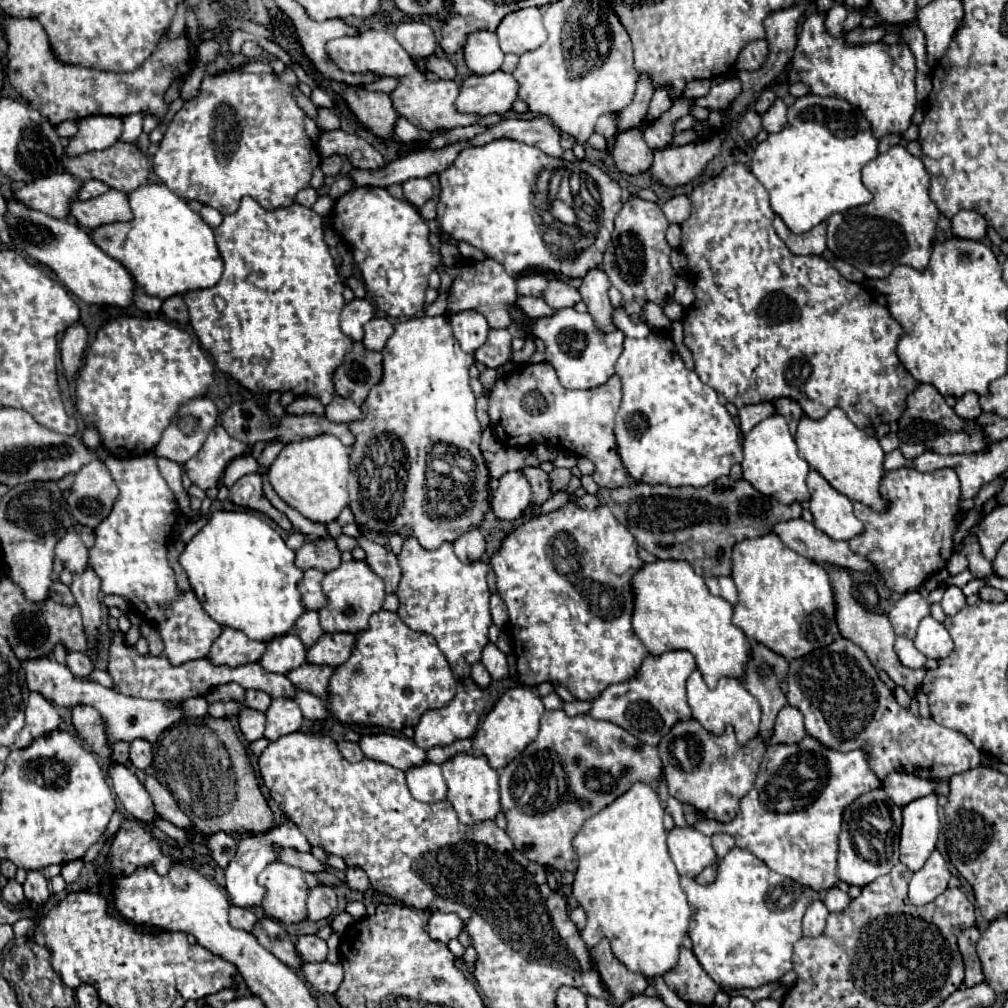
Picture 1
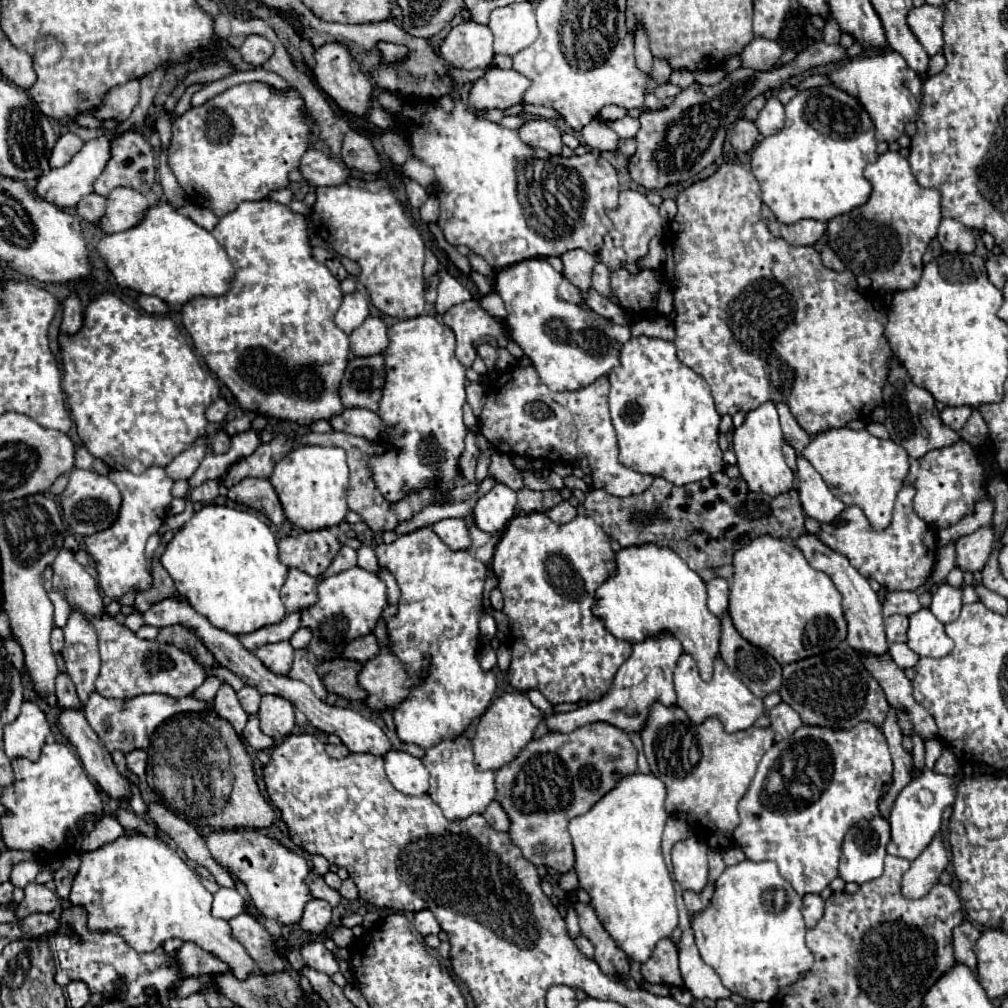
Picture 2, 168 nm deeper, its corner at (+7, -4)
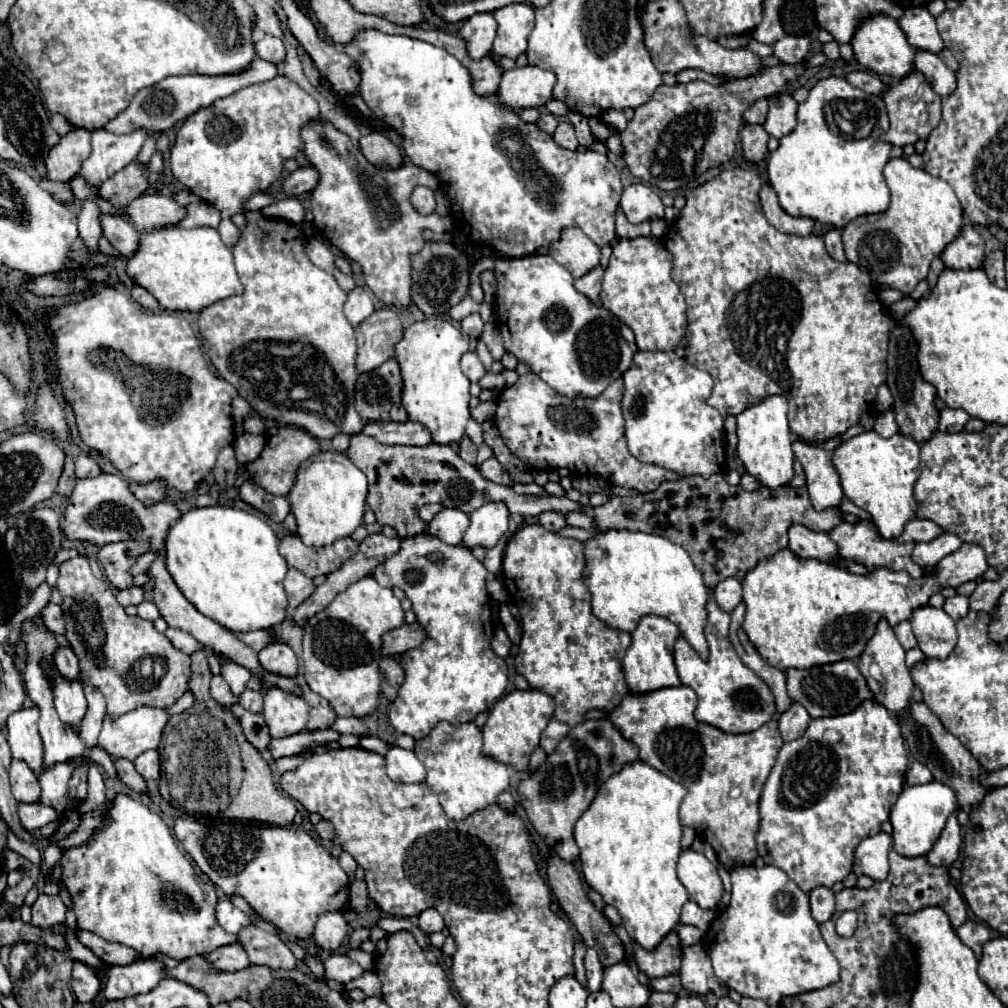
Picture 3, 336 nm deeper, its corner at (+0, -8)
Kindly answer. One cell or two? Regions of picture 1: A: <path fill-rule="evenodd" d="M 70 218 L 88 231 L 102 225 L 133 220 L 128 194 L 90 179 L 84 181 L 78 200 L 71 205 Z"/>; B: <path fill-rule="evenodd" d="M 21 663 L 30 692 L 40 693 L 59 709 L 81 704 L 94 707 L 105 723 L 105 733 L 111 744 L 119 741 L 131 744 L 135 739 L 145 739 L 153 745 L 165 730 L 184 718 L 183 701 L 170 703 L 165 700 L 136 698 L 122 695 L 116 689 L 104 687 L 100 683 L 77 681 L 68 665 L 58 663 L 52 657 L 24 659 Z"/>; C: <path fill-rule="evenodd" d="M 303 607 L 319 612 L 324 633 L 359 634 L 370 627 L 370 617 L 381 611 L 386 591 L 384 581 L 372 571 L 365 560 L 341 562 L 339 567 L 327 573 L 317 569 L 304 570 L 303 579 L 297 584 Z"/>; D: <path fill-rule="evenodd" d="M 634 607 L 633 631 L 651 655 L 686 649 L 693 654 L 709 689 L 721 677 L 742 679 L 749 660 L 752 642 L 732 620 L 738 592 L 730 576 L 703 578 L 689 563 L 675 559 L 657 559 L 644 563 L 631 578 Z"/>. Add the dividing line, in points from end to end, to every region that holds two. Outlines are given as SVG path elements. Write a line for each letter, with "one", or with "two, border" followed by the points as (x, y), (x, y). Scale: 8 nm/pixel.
A: two, border (109, 187), (98, 196), (87, 200), (78, 200)
B: one
C: two, border (325, 573), (321, 582), (321, 589), (326, 596), (326, 603), (317, 611)
D: two, border (706, 578), (705, 584), (708, 590), (724, 598), (732, 606)

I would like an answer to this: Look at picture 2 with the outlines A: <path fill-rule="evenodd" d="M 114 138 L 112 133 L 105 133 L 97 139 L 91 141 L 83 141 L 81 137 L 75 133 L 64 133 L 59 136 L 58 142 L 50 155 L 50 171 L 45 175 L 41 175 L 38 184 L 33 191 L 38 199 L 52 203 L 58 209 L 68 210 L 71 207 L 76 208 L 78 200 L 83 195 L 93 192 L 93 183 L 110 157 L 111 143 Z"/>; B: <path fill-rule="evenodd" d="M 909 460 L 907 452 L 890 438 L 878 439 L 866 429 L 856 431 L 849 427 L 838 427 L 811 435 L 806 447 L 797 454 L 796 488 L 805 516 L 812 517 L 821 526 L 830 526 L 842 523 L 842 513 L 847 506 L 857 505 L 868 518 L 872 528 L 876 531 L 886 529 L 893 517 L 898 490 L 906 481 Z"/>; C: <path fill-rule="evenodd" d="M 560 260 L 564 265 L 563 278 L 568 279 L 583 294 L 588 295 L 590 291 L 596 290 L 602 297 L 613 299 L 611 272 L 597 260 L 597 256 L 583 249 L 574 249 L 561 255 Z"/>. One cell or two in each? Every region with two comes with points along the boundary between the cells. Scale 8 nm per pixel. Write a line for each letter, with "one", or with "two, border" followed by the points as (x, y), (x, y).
A: two, border (85, 141), (81, 148), (65, 164), (51, 168)
B: two, border (799, 454), (821, 476), (829, 489), (846, 506)
C: two, border (597, 260), (591, 274), (592, 289)

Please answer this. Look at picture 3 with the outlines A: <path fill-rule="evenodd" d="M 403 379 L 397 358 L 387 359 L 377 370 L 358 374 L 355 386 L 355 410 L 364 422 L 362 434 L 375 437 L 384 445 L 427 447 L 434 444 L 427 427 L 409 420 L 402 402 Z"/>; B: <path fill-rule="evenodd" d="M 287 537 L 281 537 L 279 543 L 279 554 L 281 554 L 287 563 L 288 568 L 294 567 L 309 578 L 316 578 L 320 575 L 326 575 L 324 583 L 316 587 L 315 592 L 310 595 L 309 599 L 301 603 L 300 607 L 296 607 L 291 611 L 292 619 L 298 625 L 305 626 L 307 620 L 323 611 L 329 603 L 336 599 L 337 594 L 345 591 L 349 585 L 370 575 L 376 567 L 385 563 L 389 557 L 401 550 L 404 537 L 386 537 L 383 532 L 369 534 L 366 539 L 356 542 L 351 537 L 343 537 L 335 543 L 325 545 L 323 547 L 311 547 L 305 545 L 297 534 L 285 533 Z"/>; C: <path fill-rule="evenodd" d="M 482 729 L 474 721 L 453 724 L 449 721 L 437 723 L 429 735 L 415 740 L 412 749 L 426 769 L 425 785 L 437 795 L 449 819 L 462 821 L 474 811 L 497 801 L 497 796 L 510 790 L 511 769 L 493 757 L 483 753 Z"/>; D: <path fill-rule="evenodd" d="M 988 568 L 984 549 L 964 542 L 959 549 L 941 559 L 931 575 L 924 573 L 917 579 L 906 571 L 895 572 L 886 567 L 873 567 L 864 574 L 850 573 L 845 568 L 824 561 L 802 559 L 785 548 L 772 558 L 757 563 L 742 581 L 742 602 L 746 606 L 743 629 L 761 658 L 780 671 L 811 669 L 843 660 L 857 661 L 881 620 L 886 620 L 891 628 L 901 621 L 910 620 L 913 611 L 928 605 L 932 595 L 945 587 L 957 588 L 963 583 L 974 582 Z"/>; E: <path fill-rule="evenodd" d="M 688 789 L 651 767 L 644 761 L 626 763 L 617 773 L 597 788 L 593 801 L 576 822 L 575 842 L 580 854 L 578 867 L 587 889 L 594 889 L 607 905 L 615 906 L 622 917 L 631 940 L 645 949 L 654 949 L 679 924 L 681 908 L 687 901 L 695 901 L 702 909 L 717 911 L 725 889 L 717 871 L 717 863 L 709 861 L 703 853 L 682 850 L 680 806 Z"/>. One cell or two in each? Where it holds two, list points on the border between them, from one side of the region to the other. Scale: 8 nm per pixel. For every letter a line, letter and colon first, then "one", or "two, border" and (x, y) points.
A: two, border (408, 420), (404, 422), (374, 421), (364, 424)
B: two, border (360, 542), (357, 550), (339, 568), (326, 576)
C: one
D: one
E: two, border (682, 850), (676, 862), (676, 877), (684, 886), (690, 900)

